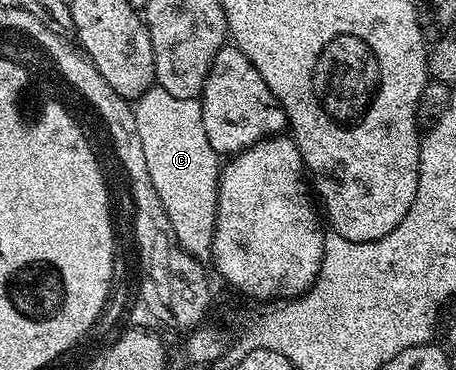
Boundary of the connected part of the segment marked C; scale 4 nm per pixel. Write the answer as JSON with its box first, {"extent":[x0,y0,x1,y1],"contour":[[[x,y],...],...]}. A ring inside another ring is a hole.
{"extent":[133,84,220,260],"contour":[[[155,84],[133,103],[133,110],[140,144],[144,144],[144,160],[148,160],[148,176],[156,184],[160,204],[168,212],[174,235],[188,253],[199,260],[205,259],[214,244],[220,158],[208,144],[201,101],[172,96],[172,92]]]}

